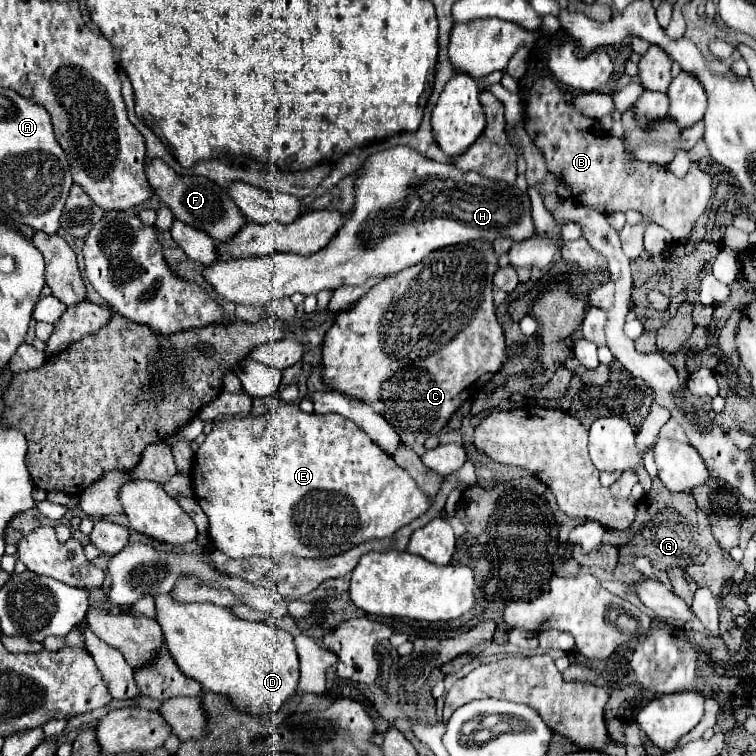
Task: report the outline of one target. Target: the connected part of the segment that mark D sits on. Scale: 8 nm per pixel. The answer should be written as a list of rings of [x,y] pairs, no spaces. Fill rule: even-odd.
[[[156,595],[156,609],[156,621],[162,627],[168,651],[172,653],[176,665],[182,669],[182,673],[200,681],[206,691],[228,695],[238,709],[246,709],[252,715],[276,714],[282,703],[294,693],[298,683],[298,653],[290,633],[262,621],[252,623],[238,619],[230,613],[230,609],[216,607],[212,603],[176,603],[172,595]]]

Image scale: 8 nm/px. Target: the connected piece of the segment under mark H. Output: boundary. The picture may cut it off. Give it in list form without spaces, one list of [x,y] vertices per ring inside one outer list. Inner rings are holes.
[[[392,147],[378,151],[364,161],[362,173],[354,185],[354,209],[338,235],[314,255],[296,253],[272,253],[268,257],[248,257],[248,259],[220,259],[204,267],[204,279],[214,287],[214,291],[242,305],[268,307],[272,301],[290,297],[294,293],[316,295],[322,289],[336,289],[342,285],[364,285],[376,277],[396,275],[416,263],[420,263],[428,253],[474,239],[494,241],[500,235],[508,235],[516,241],[524,241],[534,233],[534,221],[530,215],[530,197],[520,193],[516,187],[506,183],[484,179],[482,175],[468,171],[462,173],[452,163],[438,163],[410,147]]]

